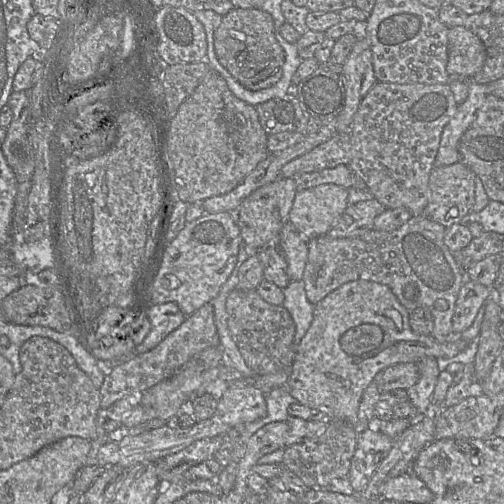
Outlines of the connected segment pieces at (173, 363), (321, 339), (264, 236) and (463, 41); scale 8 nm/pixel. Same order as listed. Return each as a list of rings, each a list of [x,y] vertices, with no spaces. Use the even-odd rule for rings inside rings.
[[[208,302],[190,316],[173,332],[168,334],[156,347],[130,360],[117,363],[108,370],[100,387],[100,409],[107,409],[125,397],[138,397],[145,390],[173,376],[193,356],[209,347],[220,345],[214,308]]]
[[[354,280],[330,292],[314,305],[312,323],[297,347],[287,381],[292,397],[301,405],[321,411],[329,420],[356,426],[363,392],[380,372],[395,364],[418,363],[423,358],[436,358],[440,362],[446,362],[467,347],[468,344],[460,335],[452,334],[450,340],[439,342],[431,335],[414,333],[409,324],[409,316],[409,310],[385,284]]]
[[[279,177],[250,194],[239,206],[238,227],[251,256],[262,248],[276,246],[283,226],[289,222],[290,211],[298,192],[295,178]]]
[[[455,26],[448,29],[448,63],[447,73],[451,79],[465,79],[471,81],[472,77],[481,71],[487,58],[487,50],[482,40],[465,26]]]

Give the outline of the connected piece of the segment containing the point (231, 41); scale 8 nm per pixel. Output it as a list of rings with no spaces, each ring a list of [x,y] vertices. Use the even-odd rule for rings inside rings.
[[[233,8],[214,31],[214,49],[221,65],[246,89],[257,91],[275,85],[282,77],[285,52],[276,39],[272,16],[255,8]]]

